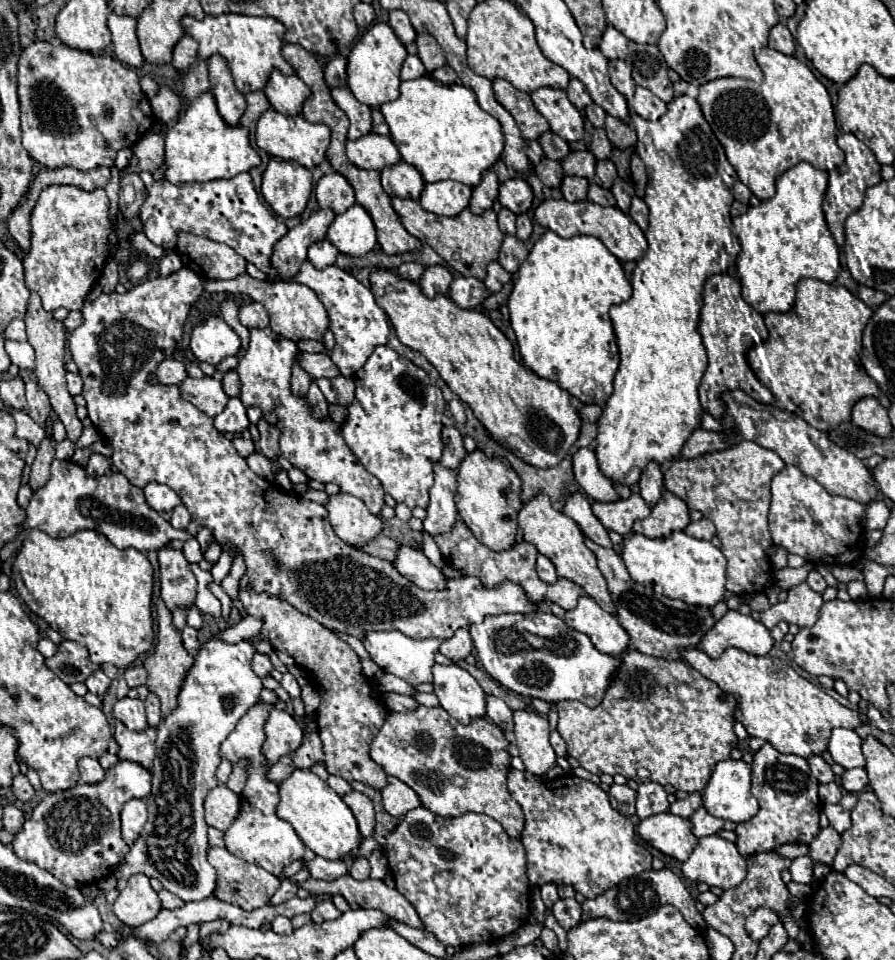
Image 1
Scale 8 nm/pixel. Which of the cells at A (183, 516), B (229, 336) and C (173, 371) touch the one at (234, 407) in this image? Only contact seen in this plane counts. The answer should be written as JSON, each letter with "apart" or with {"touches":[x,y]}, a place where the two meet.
{"A":"apart","B":"apart","C":"apart"}

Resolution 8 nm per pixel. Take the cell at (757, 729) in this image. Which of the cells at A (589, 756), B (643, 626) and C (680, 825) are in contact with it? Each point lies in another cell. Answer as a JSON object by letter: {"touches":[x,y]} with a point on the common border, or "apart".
{"A":{"touches":[713,682]},"B":{"touches":[686,648]},"C":"apart"}

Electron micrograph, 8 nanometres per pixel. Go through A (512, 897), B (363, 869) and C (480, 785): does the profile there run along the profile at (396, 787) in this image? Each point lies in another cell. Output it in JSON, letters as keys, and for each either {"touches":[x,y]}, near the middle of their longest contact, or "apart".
{"A":{"touches":[409,811]},"B":"apart","C":{"touches":[407,786]}}

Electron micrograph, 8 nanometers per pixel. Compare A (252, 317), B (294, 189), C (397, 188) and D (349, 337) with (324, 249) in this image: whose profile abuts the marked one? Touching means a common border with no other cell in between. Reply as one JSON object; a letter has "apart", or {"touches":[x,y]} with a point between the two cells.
{"A":"apart","B":"apart","C":"apart","D":{"touches":[318,268]}}

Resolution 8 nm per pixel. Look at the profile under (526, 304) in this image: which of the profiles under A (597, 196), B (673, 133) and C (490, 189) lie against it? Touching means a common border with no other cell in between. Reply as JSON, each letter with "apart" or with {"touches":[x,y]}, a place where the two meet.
{"A":"apart","B":{"touches":[615,336]},"C":"apart"}

